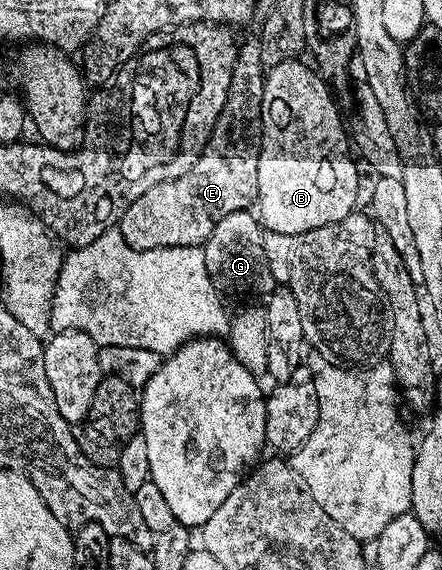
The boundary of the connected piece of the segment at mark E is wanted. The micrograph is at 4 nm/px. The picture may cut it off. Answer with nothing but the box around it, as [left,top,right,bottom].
[117,42,265,251]

